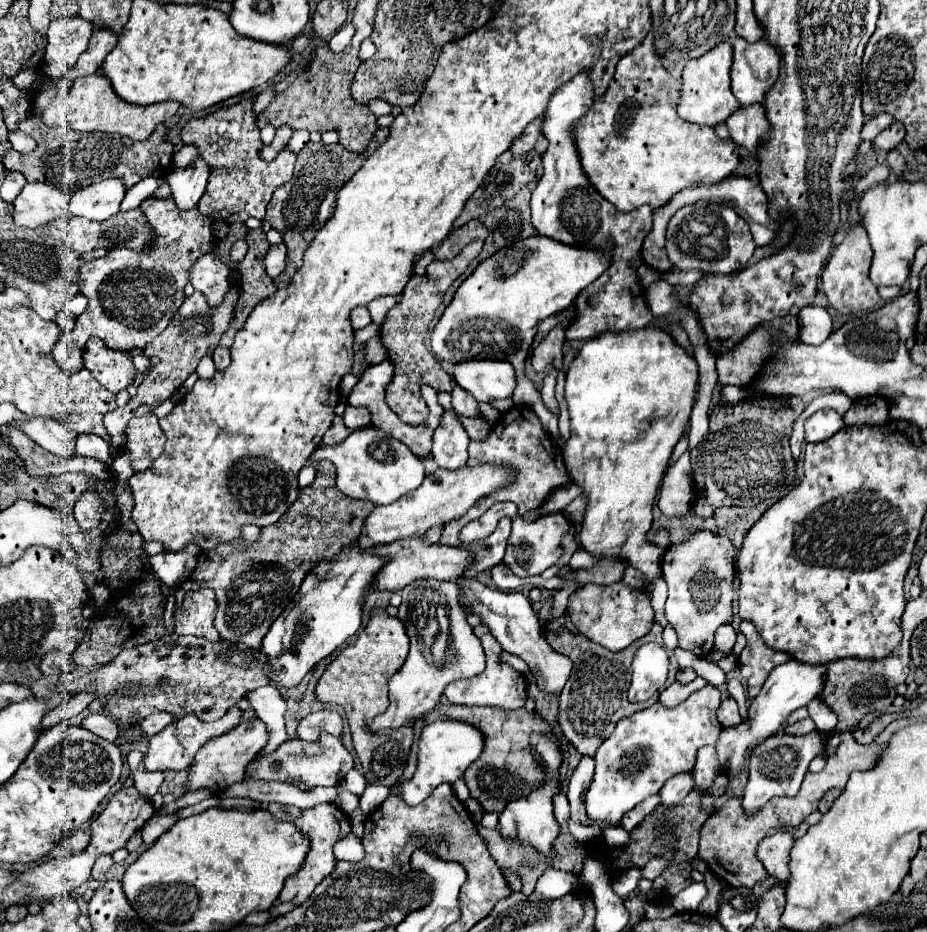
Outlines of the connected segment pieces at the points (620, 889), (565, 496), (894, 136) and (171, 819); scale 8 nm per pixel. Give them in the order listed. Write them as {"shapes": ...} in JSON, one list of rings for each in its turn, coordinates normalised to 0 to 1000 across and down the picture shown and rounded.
{"shapes":[[[[679,932],[670,943],[661,945],[661,956],[666,960],[679,960],[683,954],[687,954],[689,943],[691,943],[691,935],[689,932]]],[[[614,518],[614,520],[609,520],[607,525],[601,525],[599,529],[594,529],[594,533],[586,540],[584,548],[586,548],[586,550],[607,550],[609,544],[612,544],[620,533],[625,533],[625,531],[627,531],[625,523],[620,523],[620,518]]],[[[963,130],[961,136],[953,138],[944,149],[942,149],[942,156],[944,160],[950,160],[950,162],[961,162],[965,160],[976,147],[976,138],[974,138],[974,132],[970,130]]],[[[165,874],[163,881],[159,881],[159,885],[152,889],[152,896],[154,896],[154,905],[156,907],[163,907],[167,905],[180,889],[184,889],[189,883],[193,881],[193,874]]]]}

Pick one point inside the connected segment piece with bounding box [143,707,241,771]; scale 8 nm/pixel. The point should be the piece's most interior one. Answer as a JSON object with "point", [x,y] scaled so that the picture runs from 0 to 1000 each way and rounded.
{"point":[186,804]}

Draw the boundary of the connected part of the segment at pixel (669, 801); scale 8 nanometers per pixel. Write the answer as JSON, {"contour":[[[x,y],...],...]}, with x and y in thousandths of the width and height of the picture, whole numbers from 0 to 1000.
{"contour":[[[730,829],[730,834],[724,834],[711,849],[713,859],[717,864],[730,864],[741,855],[741,851],[748,847],[748,829]]]}

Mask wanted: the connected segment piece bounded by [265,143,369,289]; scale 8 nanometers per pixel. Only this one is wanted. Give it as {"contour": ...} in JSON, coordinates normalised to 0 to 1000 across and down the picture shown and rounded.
{"contour":[[[331,153],[327,162],[320,166],[318,186],[314,194],[310,194],[303,203],[297,205],[292,218],[288,220],[288,239],[305,252],[305,261],[310,263],[310,286],[307,291],[294,299],[299,310],[305,310],[314,304],[318,291],[325,286],[325,276],[333,261],[338,259],[340,250],[353,239],[359,231],[361,216],[366,203],[389,181],[398,164],[376,164],[366,153],[351,158],[348,153]]]}

